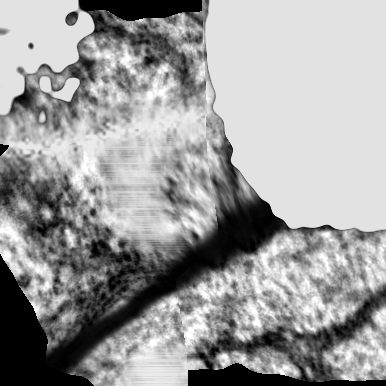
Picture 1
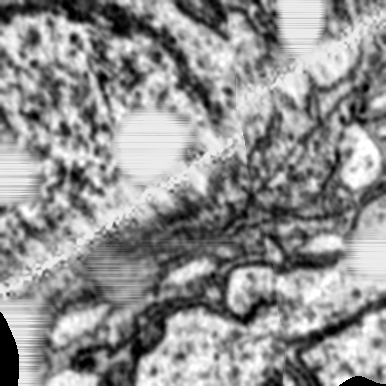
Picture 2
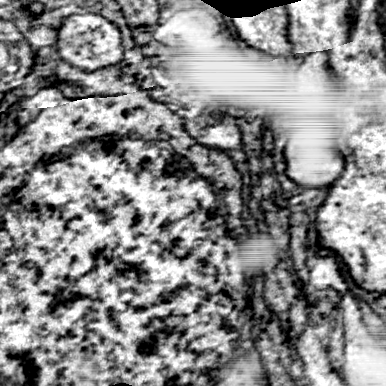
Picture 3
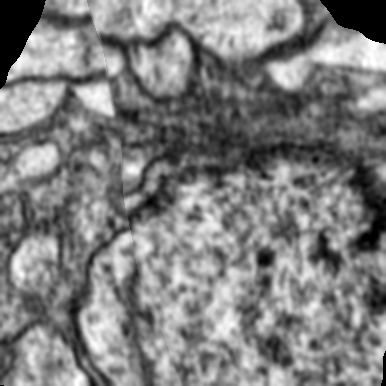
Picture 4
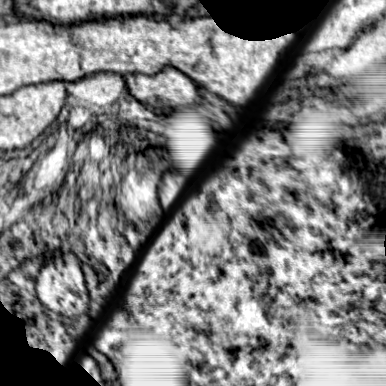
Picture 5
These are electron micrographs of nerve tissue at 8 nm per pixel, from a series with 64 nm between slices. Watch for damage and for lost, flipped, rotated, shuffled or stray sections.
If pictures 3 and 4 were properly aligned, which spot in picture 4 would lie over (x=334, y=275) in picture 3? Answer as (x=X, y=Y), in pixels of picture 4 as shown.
(x=288, y=63)

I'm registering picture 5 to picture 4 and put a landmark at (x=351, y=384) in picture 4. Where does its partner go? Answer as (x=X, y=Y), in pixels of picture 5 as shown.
(x=375, y=341)

